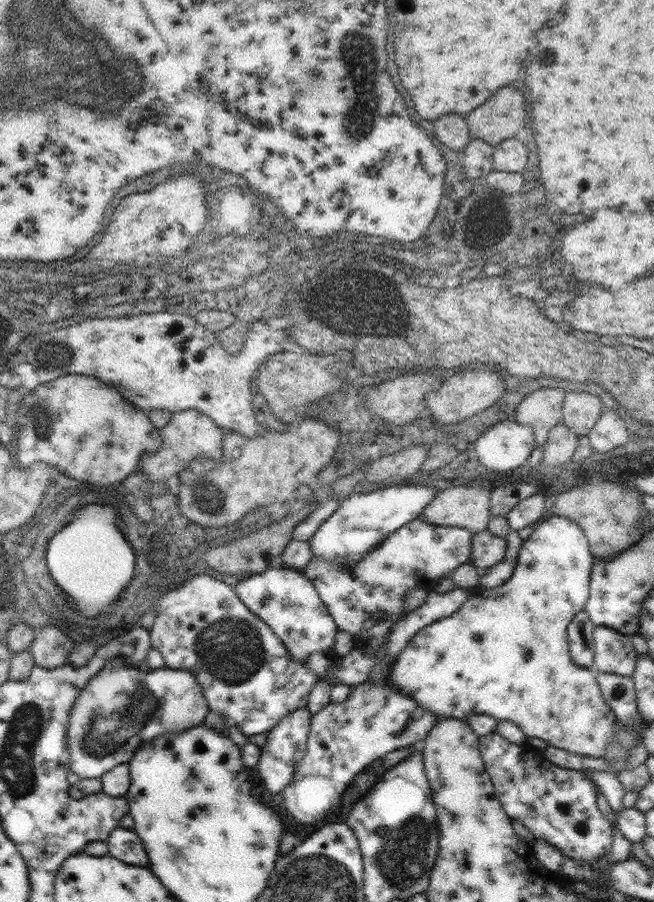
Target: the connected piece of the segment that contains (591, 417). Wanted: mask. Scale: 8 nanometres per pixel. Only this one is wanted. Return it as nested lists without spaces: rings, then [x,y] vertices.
[[[567,392],[563,398],[563,424],[575,436],[587,436],[603,412],[597,394]]]

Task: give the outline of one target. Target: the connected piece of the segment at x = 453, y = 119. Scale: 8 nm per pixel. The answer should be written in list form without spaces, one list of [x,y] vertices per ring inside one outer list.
[[[447,114],[439,120],[433,120],[433,134],[451,152],[463,152],[463,148],[471,142],[467,122],[459,114]]]

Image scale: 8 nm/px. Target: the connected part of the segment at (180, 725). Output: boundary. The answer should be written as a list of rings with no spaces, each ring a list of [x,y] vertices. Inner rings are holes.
[[[111,660],[103,666],[103,672],[87,684],[87,688],[79,694],[73,714],[69,716],[67,726],[67,748],[71,754],[71,772],[79,778],[101,778],[107,770],[115,768],[117,764],[129,762],[141,744],[153,742],[153,738],[171,738],[175,734],[183,734],[195,726],[201,726],[207,716],[207,702],[203,698],[201,686],[197,680],[185,670],[169,670],[169,668],[155,668],[155,670],[141,670],[127,666],[119,660]]]

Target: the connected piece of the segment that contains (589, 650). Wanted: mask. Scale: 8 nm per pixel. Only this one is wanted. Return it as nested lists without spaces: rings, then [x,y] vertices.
[[[585,610],[577,612],[571,624],[567,626],[567,640],[569,640],[569,654],[571,660],[579,668],[591,668],[595,656],[595,638],[593,638],[593,622]]]

